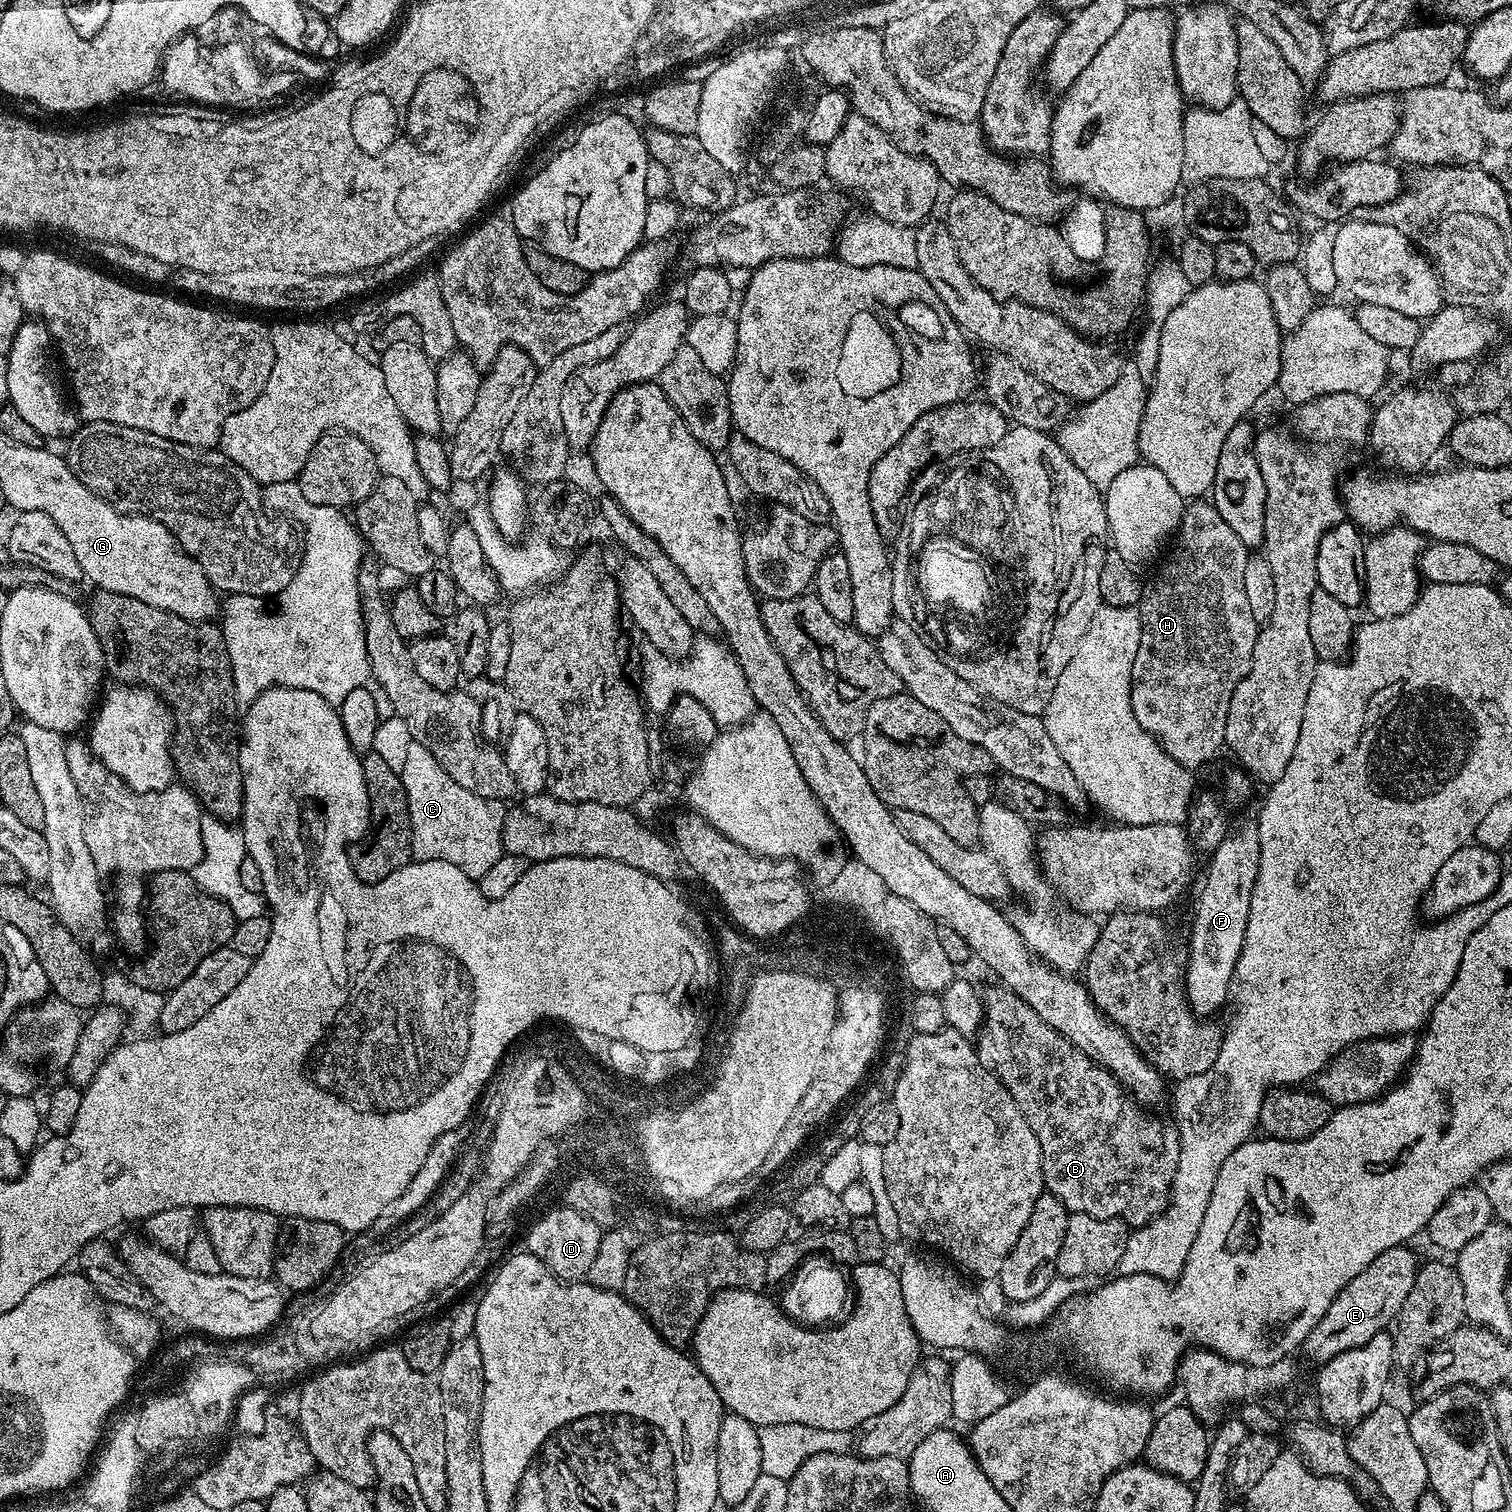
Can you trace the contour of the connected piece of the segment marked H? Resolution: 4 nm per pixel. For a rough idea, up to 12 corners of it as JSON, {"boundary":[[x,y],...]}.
{"boundary":[[1192,502],[1147,585],[1134,718],[1220,748],[1258,625],[1250,549]]}

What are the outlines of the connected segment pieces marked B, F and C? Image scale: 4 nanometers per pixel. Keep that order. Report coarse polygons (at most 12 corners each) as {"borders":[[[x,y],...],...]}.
{"borders":[[[1003,986],[980,1060],[1068,1207],[1144,1227],[1180,1128]],[[1257,825],[1207,862],[1184,965],[1193,1014],[1230,1000],[1258,878]],[[415,742],[399,773],[413,857],[479,882],[505,801],[458,786]]]}

